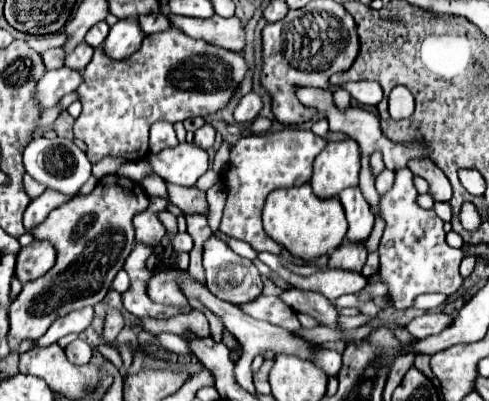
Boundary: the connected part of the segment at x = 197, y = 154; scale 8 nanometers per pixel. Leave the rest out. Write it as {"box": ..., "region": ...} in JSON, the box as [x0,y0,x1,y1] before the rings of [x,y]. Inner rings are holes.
{"box":[149,143,209,187],"region":[[[179,143],[177,147],[163,149],[155,155],[151,153],[149,161],[159,177],[169,183],[187,187],[195,185],[197,179],[209,169],[207,151],[191,143]]]}

